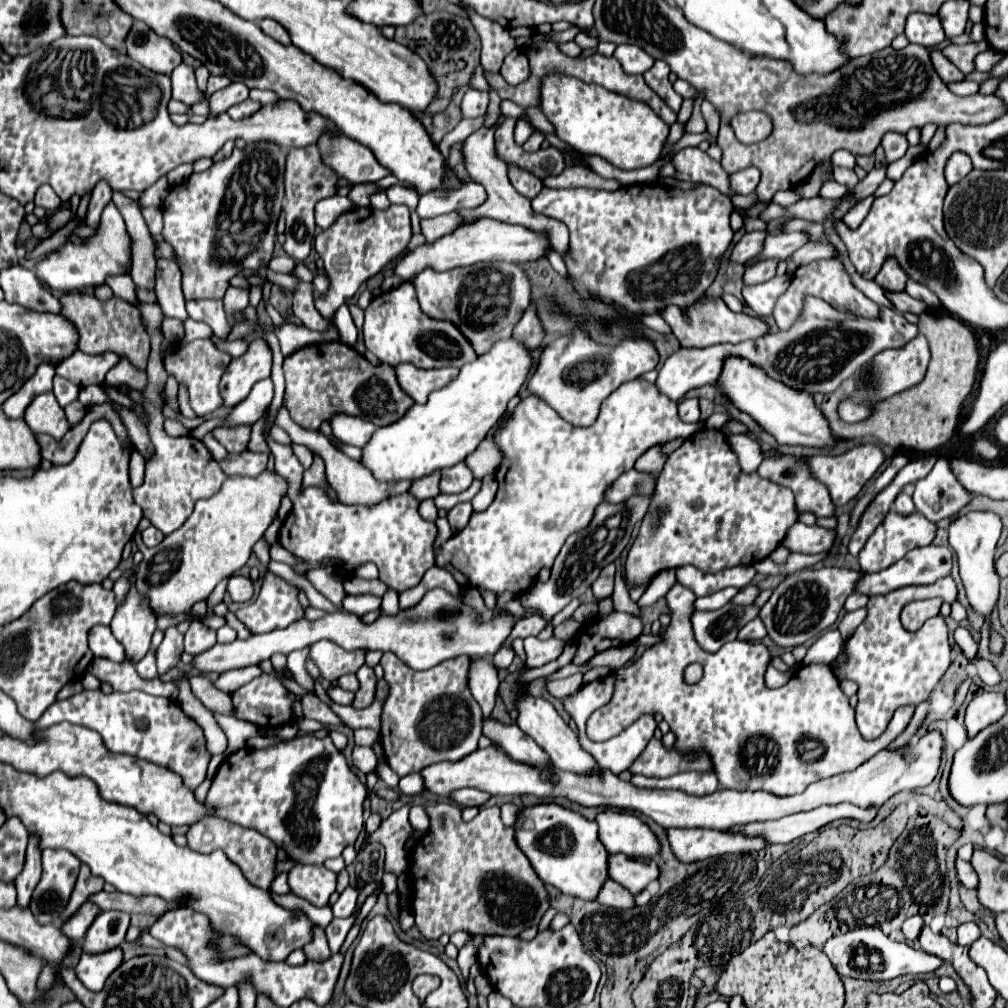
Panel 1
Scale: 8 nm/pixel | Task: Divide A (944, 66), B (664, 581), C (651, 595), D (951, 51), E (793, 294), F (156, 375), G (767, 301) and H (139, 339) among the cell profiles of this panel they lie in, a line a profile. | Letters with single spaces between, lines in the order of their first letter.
A
B C
D
E
F
G
H

